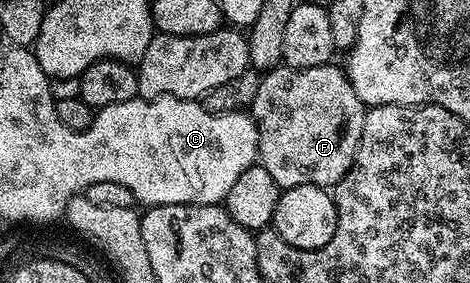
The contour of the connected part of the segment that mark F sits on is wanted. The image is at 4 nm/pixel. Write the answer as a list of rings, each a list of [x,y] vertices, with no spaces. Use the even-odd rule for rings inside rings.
[[[283,64],[274,67],[273,70],[267,70],[262,74],[260,89],[256,92],[256,100],[252,107],[252,117],[258,129],[258,162],[266,169],[268,176],[272,176],[272,180],[276,180],[279,191],[296,188],[297,186],[333,188],[346,175],[348,168],[354,162],[368,107],[362,103],[360,96],[356,96],[356,88],[352,88],[350,78],[346,75],[345,69],[341,65],[334,65],[327,64],[325,66],[317,66],[316,68],[292,68],[291,66]]]

